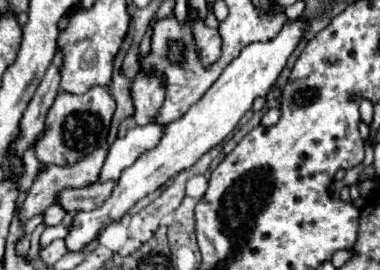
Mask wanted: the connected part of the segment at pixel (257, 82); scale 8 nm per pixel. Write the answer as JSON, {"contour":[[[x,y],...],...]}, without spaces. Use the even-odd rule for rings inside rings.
{"contour":[[[296,18],[296,20],[284,22],[284,26],[282,26],[280,34],[276,34],[276,38],[270,38],[268,42],[248,44],[224,68],[224,74],[220,74],[220,78],[208,88],[208,92],[180,120],[170,122],[166,126],[160,144],[156,148],[148,150],[146,154],[142,154],[130,168],[126,168],[122,172],[110,200],[106,200],[100,208],[92,210],[92,212],[76,214],[70,234],[66,238],[68,250],[80,250],[82,246],[86,246],[90,240],[94,240],[94,236],[102,228],[120,220],[120,216],[134,202],[138,202],[146,194],[160,188],[168,178],[190,168],[202,154],[206,154],[210,148],[214,148],[218,142],[222,142],[238,126],[240,118],[252,108],[252,102],[258,96],[266,96],[272,90],[272,86],[274,86],[276,78],[280,76],[280,72],[284,70],[288,58],[296,50],[298,42],[300,42],[300,34],[304,34],[304,30],[300,30],[300,18]]]}

